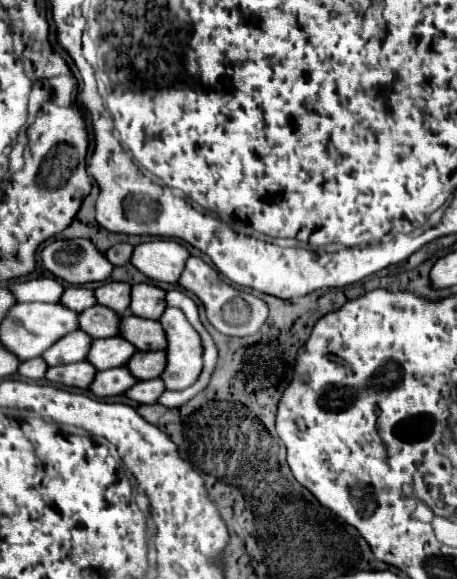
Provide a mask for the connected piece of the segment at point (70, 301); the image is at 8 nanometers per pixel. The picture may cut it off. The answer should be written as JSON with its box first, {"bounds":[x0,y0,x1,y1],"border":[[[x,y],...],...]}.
{"bounds":[60,287,96,313],"border":[[[66,287],[60,303],[66,305],[68,309],[76,309],[78,313],[82,313],[82,309],[88,309],[88,307],[96,305],[94,291],[86,289],[86,287]]]}

